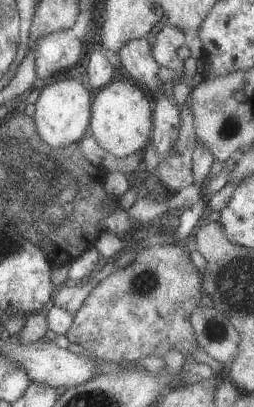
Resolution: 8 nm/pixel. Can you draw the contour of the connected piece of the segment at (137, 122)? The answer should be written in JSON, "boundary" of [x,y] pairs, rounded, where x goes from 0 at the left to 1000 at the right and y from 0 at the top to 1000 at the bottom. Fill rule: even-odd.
{"boundary":[[[445,199],[374,224],[354,253],[354,295],[343,324],[437,381],[480,388],[555,378],[587,356],[598,319],[598,238],[516,199]]]}

